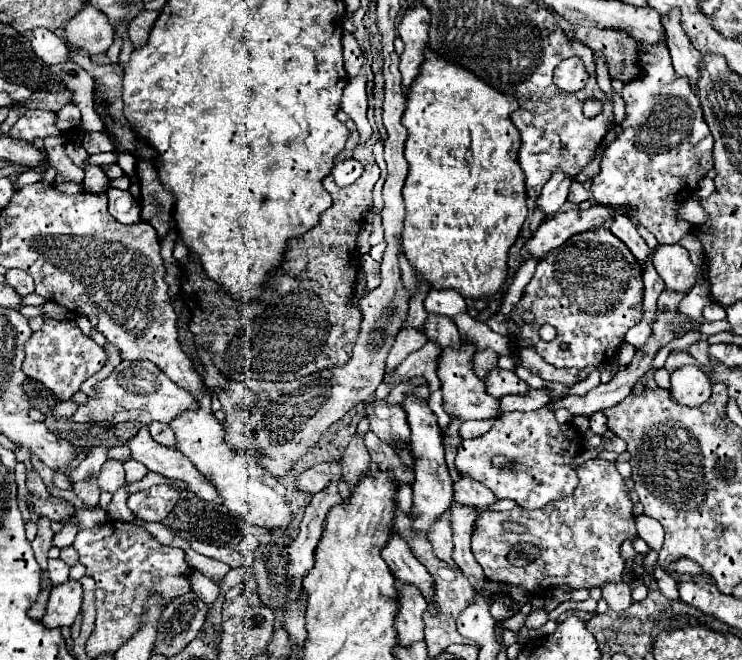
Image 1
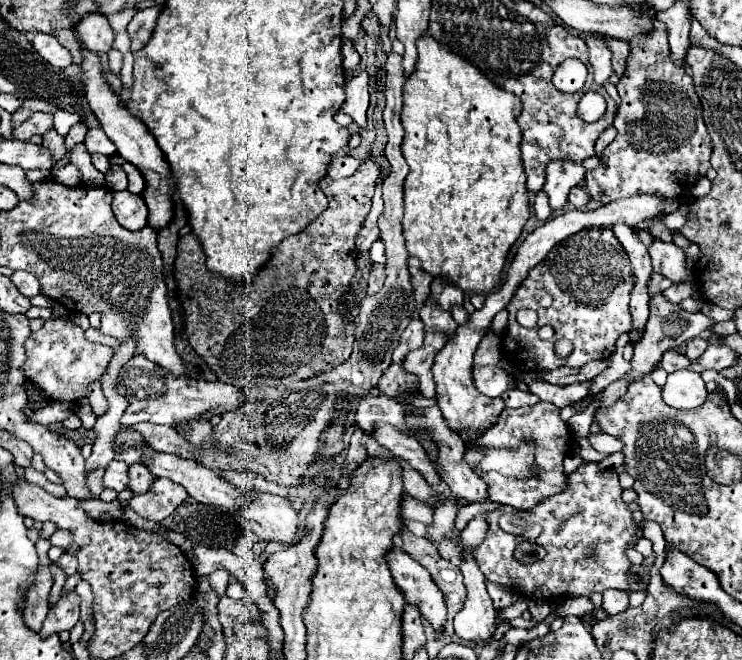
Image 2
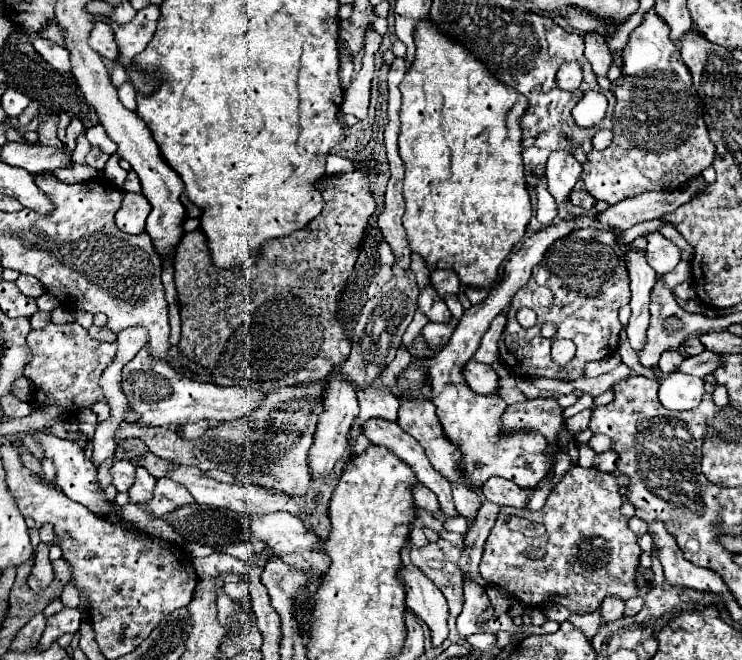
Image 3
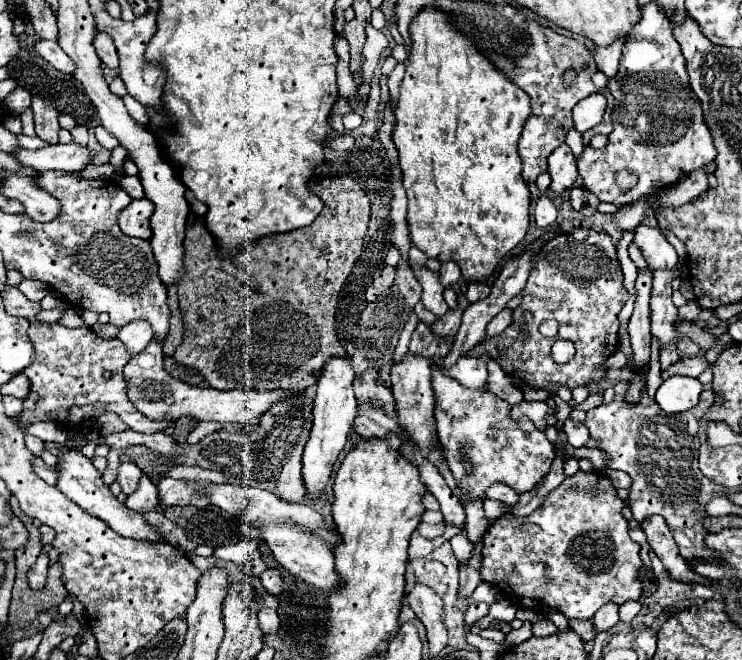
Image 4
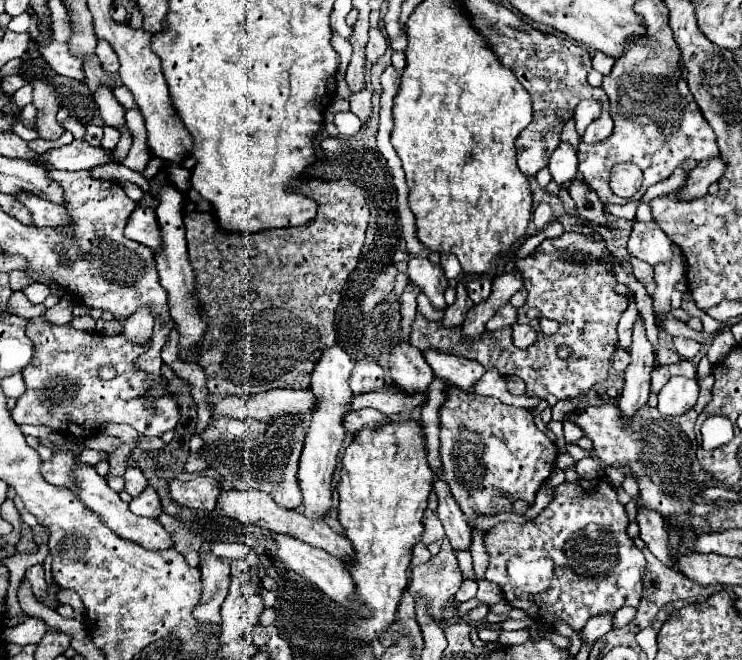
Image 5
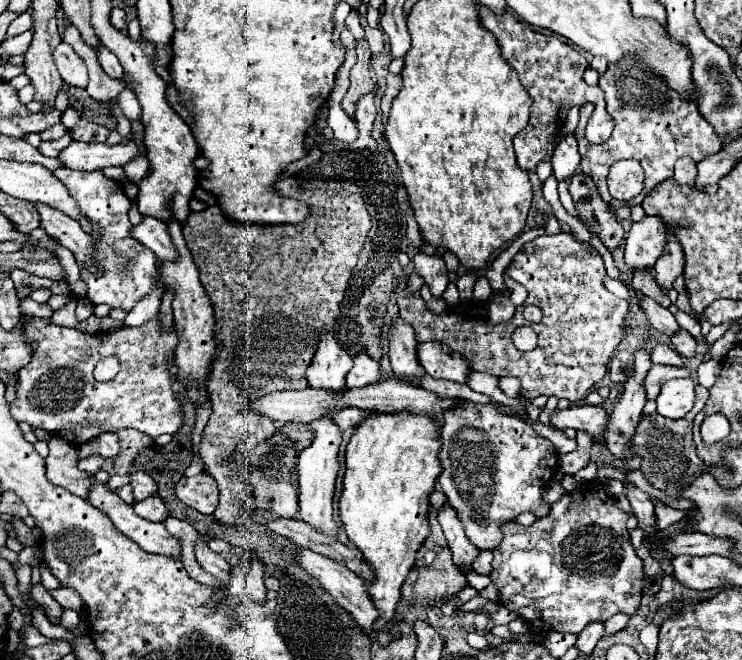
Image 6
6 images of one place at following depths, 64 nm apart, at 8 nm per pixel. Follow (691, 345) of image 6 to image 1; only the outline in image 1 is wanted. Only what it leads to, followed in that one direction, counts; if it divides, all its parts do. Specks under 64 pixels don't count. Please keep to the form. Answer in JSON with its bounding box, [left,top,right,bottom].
[688,340,712,368]

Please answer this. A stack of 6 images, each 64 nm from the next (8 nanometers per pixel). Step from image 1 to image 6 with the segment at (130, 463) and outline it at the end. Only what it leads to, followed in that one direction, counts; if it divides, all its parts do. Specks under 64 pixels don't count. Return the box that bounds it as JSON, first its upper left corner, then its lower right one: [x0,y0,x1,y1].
[132,496,168,522]

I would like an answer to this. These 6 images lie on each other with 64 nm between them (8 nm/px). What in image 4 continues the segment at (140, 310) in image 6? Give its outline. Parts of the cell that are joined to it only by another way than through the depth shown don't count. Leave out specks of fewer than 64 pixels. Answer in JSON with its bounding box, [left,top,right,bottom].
[118,320,154,356]

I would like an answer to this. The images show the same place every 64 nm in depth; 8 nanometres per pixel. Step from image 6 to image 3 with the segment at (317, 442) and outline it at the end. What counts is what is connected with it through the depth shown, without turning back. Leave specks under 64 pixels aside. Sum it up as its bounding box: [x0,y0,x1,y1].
[308,372,358,476]

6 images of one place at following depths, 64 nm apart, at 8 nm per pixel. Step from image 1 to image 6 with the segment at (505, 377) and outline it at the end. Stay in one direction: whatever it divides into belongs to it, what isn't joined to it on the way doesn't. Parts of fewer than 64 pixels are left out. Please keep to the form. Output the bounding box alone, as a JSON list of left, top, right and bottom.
[418,342,472,384]

